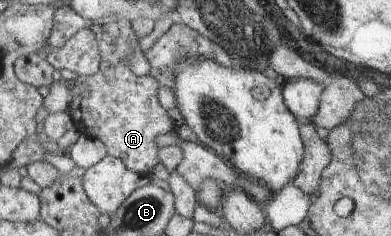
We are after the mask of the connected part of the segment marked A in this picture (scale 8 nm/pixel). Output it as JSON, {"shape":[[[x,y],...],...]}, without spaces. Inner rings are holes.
{"shape":[[[124,18],[106,19],[105,23],[97,23],[97,27],[109,31],[103,35],[100,40],[99,52],[99,71],[91,76],[79,75],[77,79],[67,82],[73,91],[72,103],[69,108],[71,120],[76,128],[87,136],[91,136],[100,140],[108,152],[108,156],[120,158],[126,167],[139,173],[143,177],[147,177],[159,163],[160,149],[157,145],[157,137],[159,135],[169,135],[176,131],[176,123],[169,117],[168,111],[161,107],[159,99],[157,99],[157,89],[160,84],[152,76],[137,77],[135,71],[131,69],[129,64],[129,56],[132,55],[134,48],[139,49],[140,38],[132,27],[132,22]]]}

